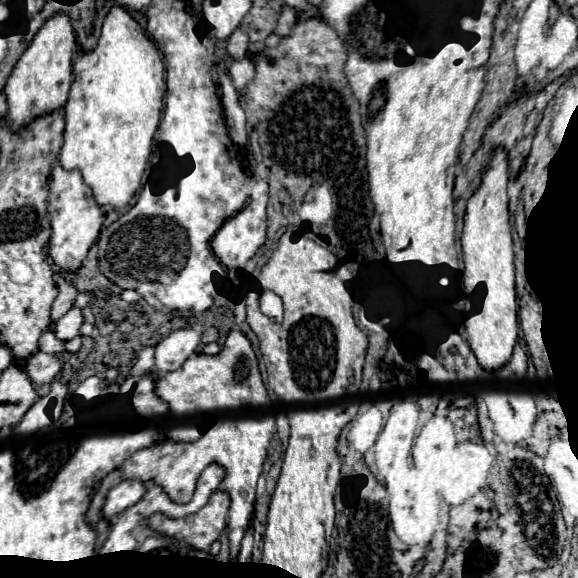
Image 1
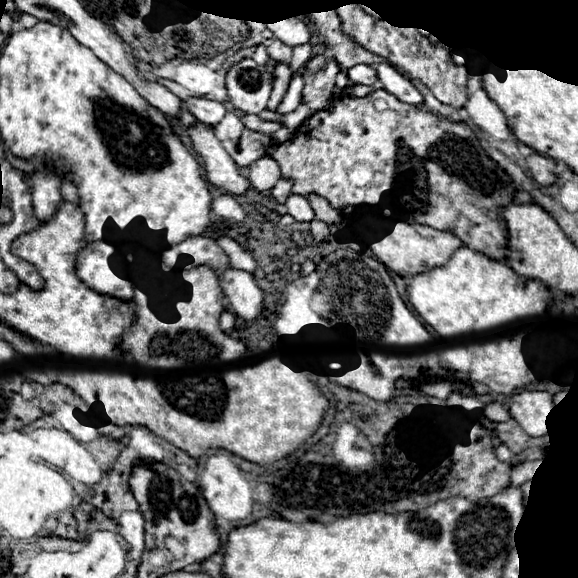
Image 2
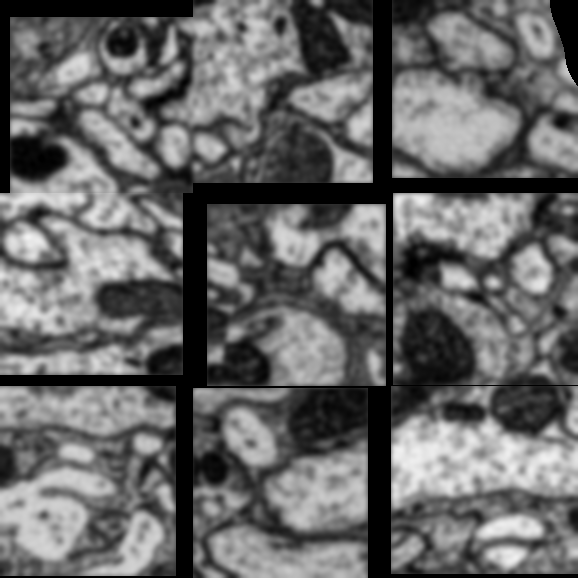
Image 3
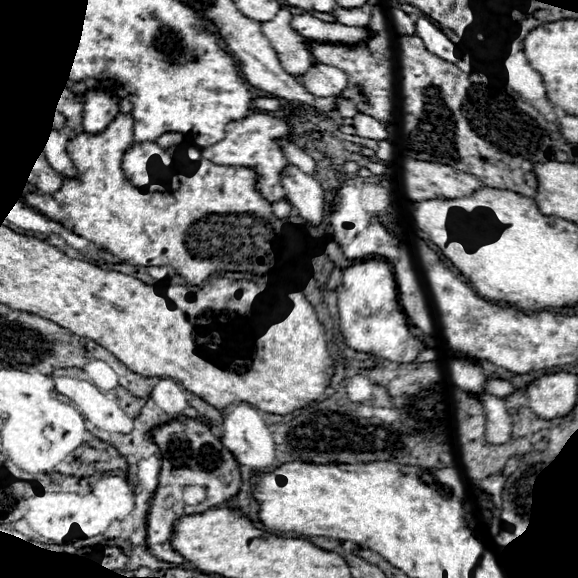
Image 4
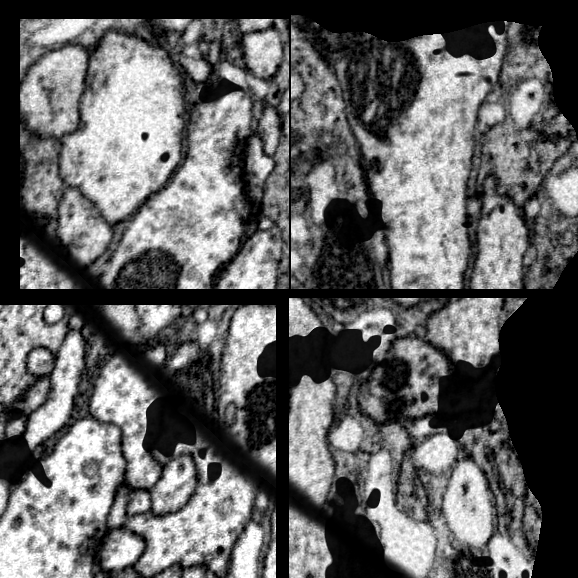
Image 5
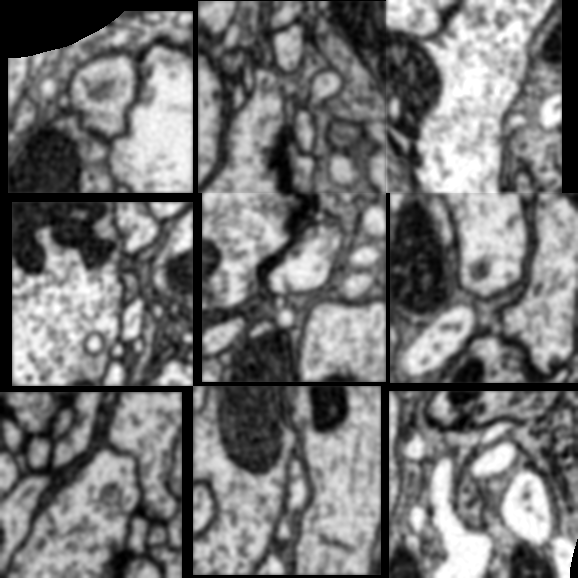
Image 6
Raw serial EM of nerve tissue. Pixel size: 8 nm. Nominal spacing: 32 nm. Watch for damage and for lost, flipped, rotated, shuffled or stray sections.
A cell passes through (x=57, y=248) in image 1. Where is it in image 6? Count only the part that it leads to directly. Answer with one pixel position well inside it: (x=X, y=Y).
(x=139, y=228)

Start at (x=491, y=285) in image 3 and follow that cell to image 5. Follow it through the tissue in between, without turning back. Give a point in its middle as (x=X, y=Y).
(x=270, y=123)

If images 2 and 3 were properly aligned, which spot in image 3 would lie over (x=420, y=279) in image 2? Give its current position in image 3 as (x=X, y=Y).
(x=350, y=119)

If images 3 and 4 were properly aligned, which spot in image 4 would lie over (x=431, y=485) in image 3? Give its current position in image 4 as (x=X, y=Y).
(x=375, y=534)

